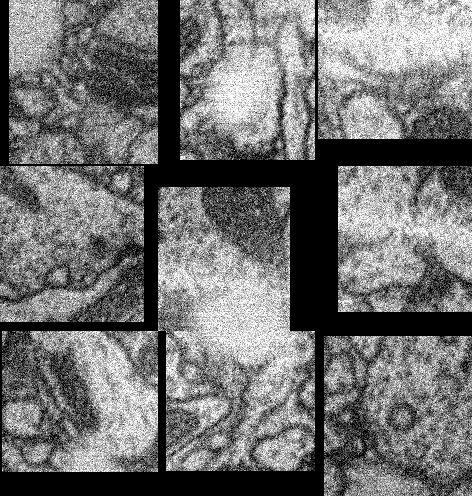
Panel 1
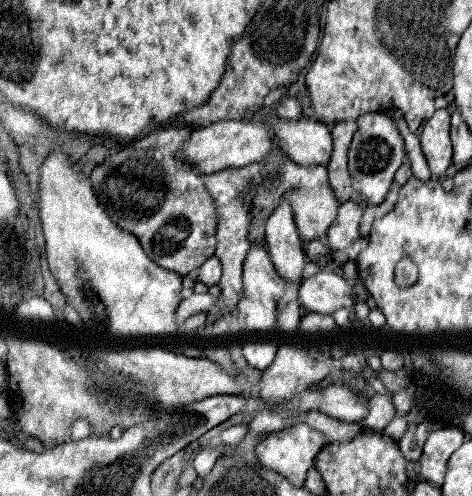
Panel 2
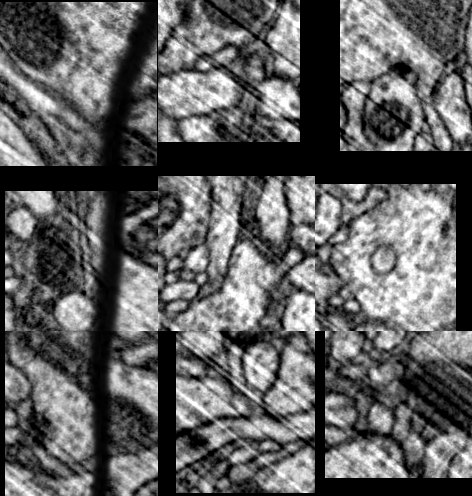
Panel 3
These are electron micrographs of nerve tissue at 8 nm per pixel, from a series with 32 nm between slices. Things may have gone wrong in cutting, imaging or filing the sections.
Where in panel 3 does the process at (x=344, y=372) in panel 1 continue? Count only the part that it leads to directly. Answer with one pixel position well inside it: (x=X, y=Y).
(x=317, y=232)

